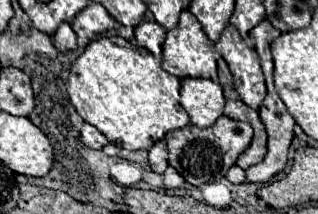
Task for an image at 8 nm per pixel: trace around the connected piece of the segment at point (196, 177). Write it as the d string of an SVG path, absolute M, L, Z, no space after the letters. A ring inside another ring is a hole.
M224 115L208 129L186 125L166 135L166 145L170 149L170 165L194 187L224 179L228 169L250 147L250 143L252 143L252 127L248 123L234 121Z

